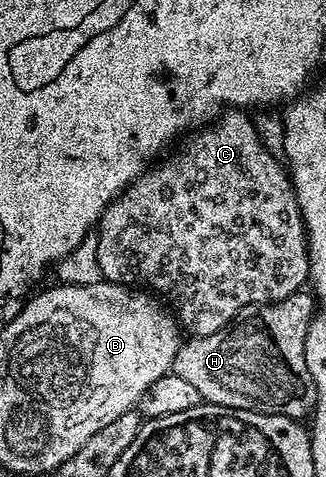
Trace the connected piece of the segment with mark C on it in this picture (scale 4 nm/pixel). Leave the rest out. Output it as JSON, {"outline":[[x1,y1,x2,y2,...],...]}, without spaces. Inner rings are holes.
{"outline":[[230,107,217,118,216,123,199,128,193,134,195,137,179,153,171,152,165,159,159,160,157,164,131,181,130,186,102,212,102,218,96,226,99,239,97,258,103,278,114,285,142,286,153,291,159,298,169,302,181,328,195,337,212,335,220,331,225,325,229,325,244,307,271,305,274,301,284,300,288,295,299,292,307,284,310,276,310,252,306,246,306,228,302,222,302,212,298,206,294,184,290,182,283,162,268,155,264,143,260,143,260,135,251,116,244,113,247,112,241,108]]}

